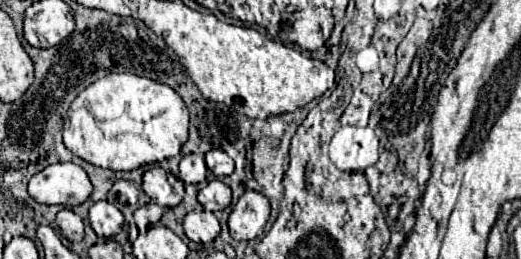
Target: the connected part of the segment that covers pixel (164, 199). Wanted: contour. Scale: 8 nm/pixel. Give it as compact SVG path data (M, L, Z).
M152 167L144 173L142 189L156 205L164 209L176 207L186 195L183 181L162 167Z

